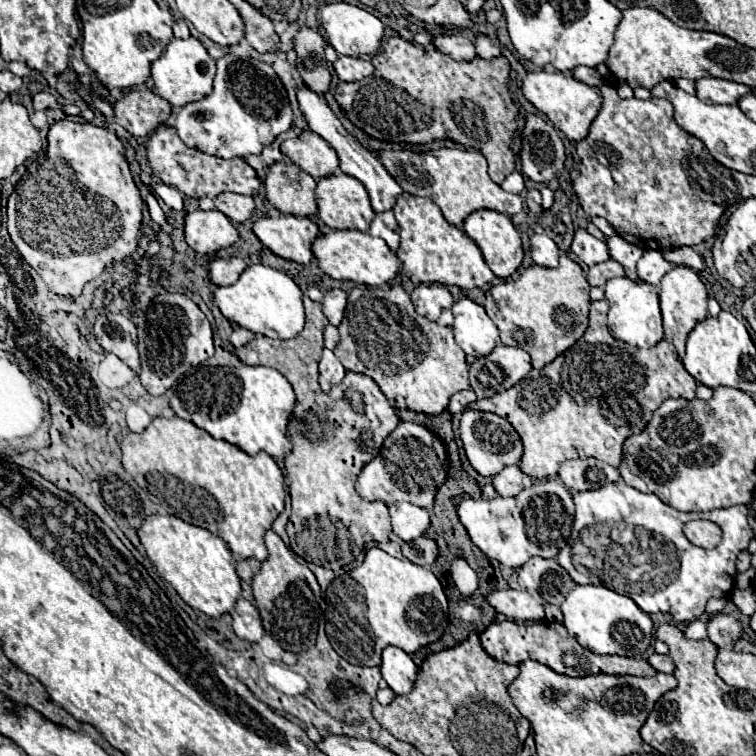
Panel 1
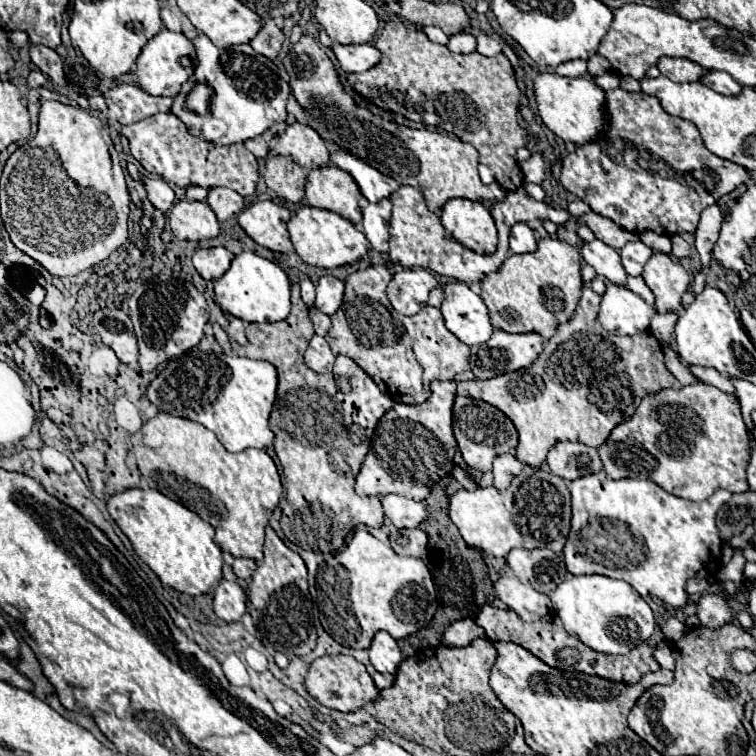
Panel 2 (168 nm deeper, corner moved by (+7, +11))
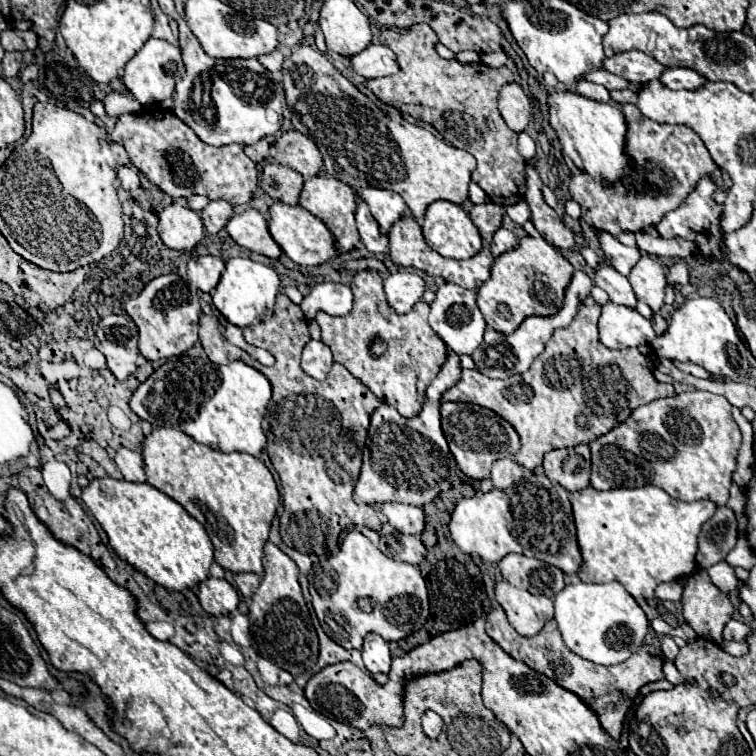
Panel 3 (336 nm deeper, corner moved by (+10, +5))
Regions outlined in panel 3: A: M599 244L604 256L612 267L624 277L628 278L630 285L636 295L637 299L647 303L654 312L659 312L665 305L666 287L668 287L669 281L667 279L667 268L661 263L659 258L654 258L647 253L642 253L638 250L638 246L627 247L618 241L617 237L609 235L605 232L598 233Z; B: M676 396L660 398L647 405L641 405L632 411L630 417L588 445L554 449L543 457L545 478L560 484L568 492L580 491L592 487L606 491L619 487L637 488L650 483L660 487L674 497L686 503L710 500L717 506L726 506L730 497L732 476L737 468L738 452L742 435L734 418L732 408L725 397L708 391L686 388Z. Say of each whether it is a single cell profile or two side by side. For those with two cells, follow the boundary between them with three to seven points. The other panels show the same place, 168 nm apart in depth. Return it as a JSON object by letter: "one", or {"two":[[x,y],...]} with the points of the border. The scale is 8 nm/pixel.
{"A":{"two":[[642,253],[629,271],[628,277]]},"B":{"two":[[590,449],[591,466],[591,483]]}}

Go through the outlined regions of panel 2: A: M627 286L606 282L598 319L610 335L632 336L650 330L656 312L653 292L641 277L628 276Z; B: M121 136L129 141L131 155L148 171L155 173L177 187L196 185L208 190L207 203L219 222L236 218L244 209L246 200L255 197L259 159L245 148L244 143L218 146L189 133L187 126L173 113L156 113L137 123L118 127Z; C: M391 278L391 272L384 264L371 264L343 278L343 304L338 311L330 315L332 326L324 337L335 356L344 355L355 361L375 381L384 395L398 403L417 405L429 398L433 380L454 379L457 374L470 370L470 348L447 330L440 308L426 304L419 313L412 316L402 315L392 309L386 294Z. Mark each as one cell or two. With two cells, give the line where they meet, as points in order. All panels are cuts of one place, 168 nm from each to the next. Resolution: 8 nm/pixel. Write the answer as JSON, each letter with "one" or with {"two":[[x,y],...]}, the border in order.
{"A":{"two":[[628,289],[638,294],[653,307]]},"B":{"two":[[208,190],[215,186],[226,186],[236,190],[245,200]]},"C":"one"}

